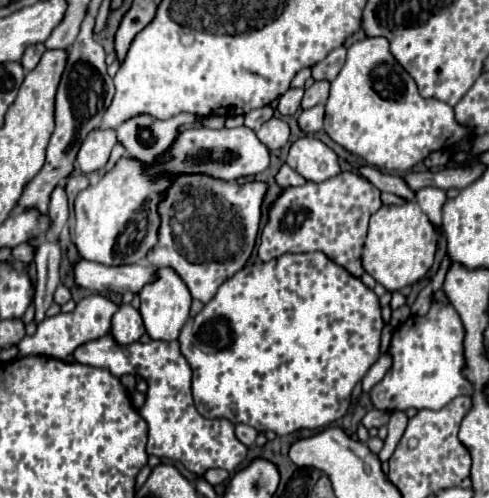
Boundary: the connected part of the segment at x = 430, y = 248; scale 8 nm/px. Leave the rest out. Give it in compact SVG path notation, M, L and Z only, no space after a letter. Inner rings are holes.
M407 201L401 207L383 205L369 221L363 267L375 281L383 283L387 291L399 291L427 275L435 263L435 251L437 231L415 201Z

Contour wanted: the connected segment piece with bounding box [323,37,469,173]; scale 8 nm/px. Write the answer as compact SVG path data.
M365 37L347 49L347 61L331 81L323 129L335 143L387 173L409 171L431 151L447 149L469 133L457 125L453 107L419 95L411 75L391 55L385 37Z

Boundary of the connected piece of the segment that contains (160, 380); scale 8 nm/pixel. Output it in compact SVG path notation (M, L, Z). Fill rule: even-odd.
M107 333L107 335L99 337L99 339L95 339L95 341L83 343L79 349L73 351L73 357L75 357L75 361L79 361L83 365L105 367L117 378L131 373L131 375L141 375L147 381L146 401L145 405L139 409L139 413L149 425L149 441L147 441L147 453L149 455L175 459L175 461L183 463L195 475L203 475L211 467L221 467L221 469L227 469L227 471L235 471L235 467L245 459L247 447L235 437L231 421L205 419L195 409L193 397L191 397L191 367L187 365L187 359L183 357L183 353L179 353L179 341L149 341L149 343L139 343L137 341L137 343L131 343L131 345L119 345L113 339L113 335Z

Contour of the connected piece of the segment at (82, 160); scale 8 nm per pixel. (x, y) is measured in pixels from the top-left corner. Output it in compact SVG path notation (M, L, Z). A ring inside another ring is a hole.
M113 129L91 131L89 137L83 141L79 155L77 155L77 163L79 163L81 173L89 175L89 173L101 171L107 165L115 143L117 143L117 137L115 137Z

